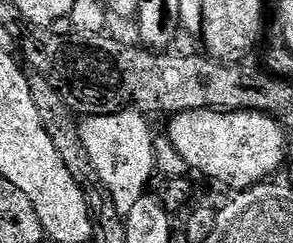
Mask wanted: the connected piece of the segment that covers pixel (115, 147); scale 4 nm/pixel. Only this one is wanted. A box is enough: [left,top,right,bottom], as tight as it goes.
[80,110,156,217]

